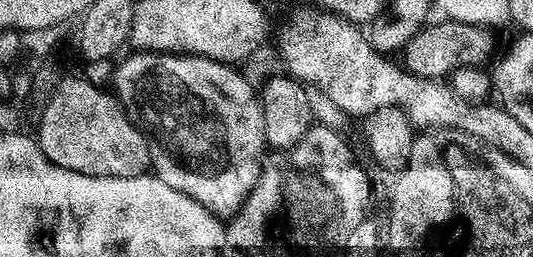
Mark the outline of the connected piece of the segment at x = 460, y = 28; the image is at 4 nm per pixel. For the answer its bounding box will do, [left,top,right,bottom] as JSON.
[403,18,494,79]

